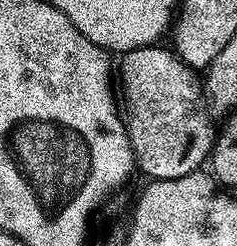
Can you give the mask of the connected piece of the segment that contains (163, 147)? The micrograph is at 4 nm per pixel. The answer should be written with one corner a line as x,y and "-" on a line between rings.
156,44
153,46
142,46
136,50
128,50
122,55
123,63
118,63
117,66
117,78
123,81
123,94
121,90
121,102
125,107
125,121
127,123
127,135
131,140
131,147
135,152
135,160
140,171
144,170
148,175
148,179
154,180
160,178
161,180
173,180
174,178
180,178
186,174
194,174
200,169
199,166
208,161
211,157
211,148
215,144
215,135
217,133
216,127
211,127
211,117
213,117
212,111
209,109
209,103
205,93
205,82
202,77
191,66
187,66
174,49
163,47
163,44

